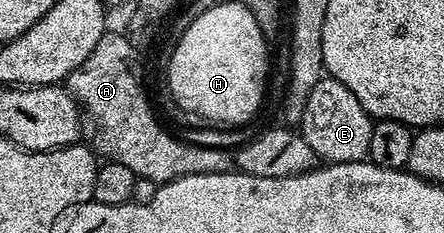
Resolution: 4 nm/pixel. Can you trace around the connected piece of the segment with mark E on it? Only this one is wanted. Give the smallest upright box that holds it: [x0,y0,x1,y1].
[301,77,372,163]

